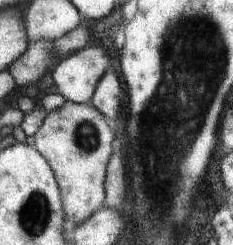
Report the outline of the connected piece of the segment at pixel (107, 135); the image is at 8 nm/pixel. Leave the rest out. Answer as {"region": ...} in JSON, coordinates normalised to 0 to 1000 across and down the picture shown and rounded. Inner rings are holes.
{"region":[[[283,412],[266,437],[206,461],[146,559],[146,600],[249,706],[245,755],[266,755],[266,816],[283,820],[279,886],[309,918],[361,914],[446,829],[446,714],[481,637],[489,551],[429,453],[382,424]]]}

